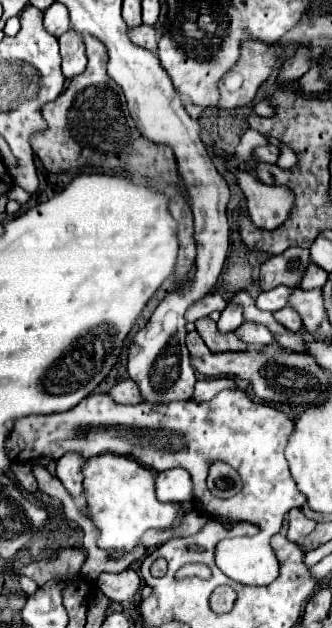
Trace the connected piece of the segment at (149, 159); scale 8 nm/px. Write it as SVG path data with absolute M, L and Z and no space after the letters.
M85 34L83 44L87 50L87 70L75 78L71 78L69 88L57 96L57 100L47 102L43 106L43 118L47 120L47 132L33 136L31 146L33 152L41 158L43 166L49 172L71 172L83 168L97 170L117 170L127 172L127 176L135 184L145 184L155 188L169 198L169 214L177 220L177 240L179 240L179 258L175 264L175 278L179 282L187 282L187 276L195 264L195 240L193 240L193 216L189 204L179 188L177 162L169 146L155 144L139 134L133 118L129 116L125 96L121 88L107 74L107 50L105 46Z

